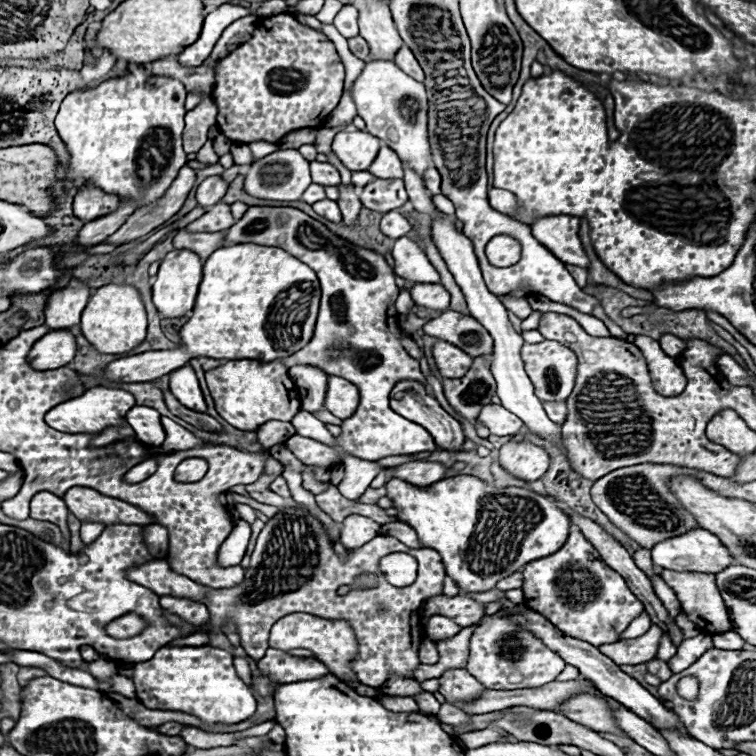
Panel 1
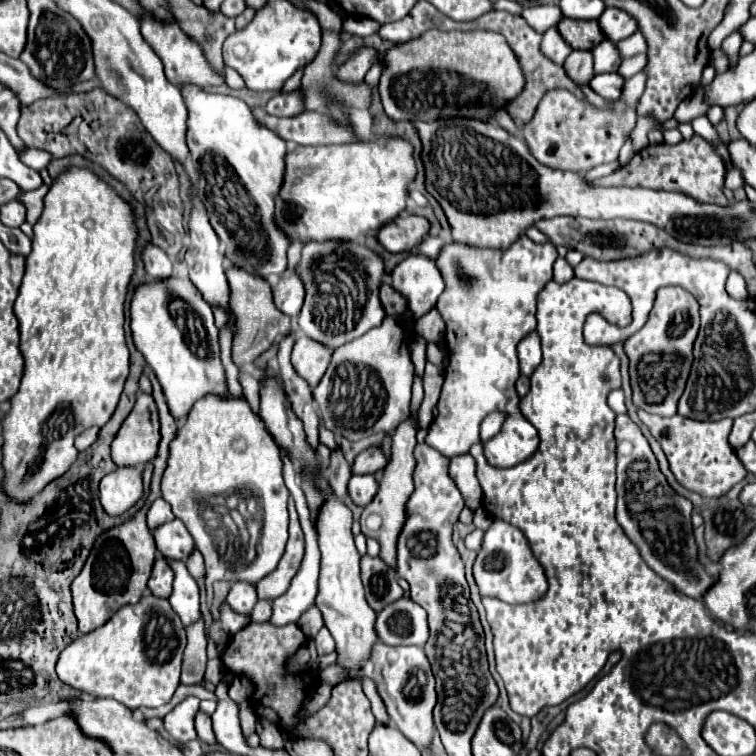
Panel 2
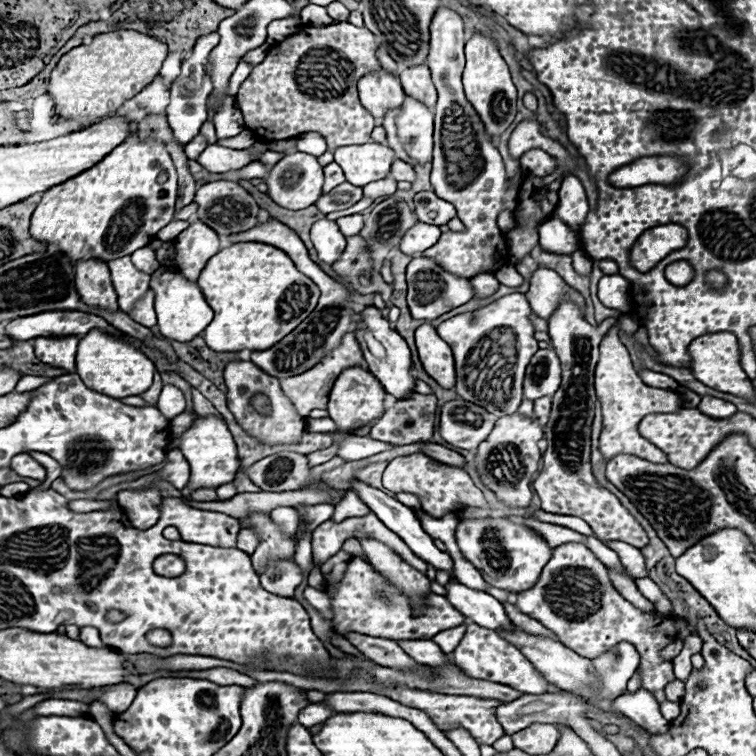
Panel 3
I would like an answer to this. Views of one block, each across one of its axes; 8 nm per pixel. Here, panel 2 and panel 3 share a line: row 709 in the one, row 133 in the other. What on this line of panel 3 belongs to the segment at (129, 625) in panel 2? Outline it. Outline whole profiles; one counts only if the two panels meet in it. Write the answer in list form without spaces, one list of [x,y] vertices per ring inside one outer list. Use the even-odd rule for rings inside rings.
[[[136,132],[106,154],[90,170],[52,186],[32,214],[30,234],[36,240],[62,248],[76,264],[80,258],[98,256],[114,260],[148,246],[160,228],[172,222],[176,202],[176,170],[160,140],[142,140]]]

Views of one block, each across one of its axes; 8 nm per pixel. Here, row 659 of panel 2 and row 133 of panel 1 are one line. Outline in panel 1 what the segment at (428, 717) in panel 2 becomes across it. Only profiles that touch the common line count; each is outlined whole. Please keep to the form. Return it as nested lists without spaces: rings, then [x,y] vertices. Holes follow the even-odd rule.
[[[370,60],[364,64],[364,70],[354,80],[350,96],[356,104],[358,116],[366,122],[368,132],[384,140],[384,144],[388,144],[402,162],[414,168],[420,176],[426,168],[432,166],[426,126],[428,100],[422,82],[410,78],[392,60]]]

